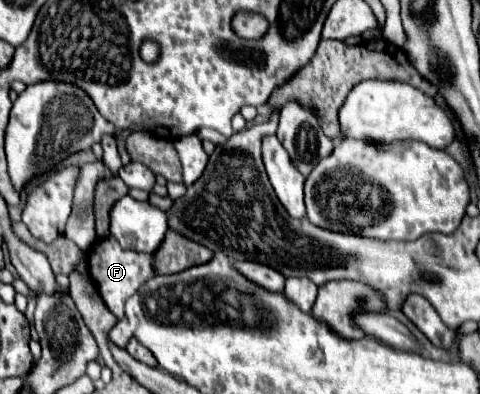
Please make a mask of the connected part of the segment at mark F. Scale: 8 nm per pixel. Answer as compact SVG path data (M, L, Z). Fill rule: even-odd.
M111 236L97 240L89 252L87 252L87 262L89 262L89 274L97 286L99 296L107 304L107 308L121 320L125 316L125 302L137 292L137 288L153 276L153 260L151 254L139 254L139 252L127 252L119 248L117 240L111 240Z

